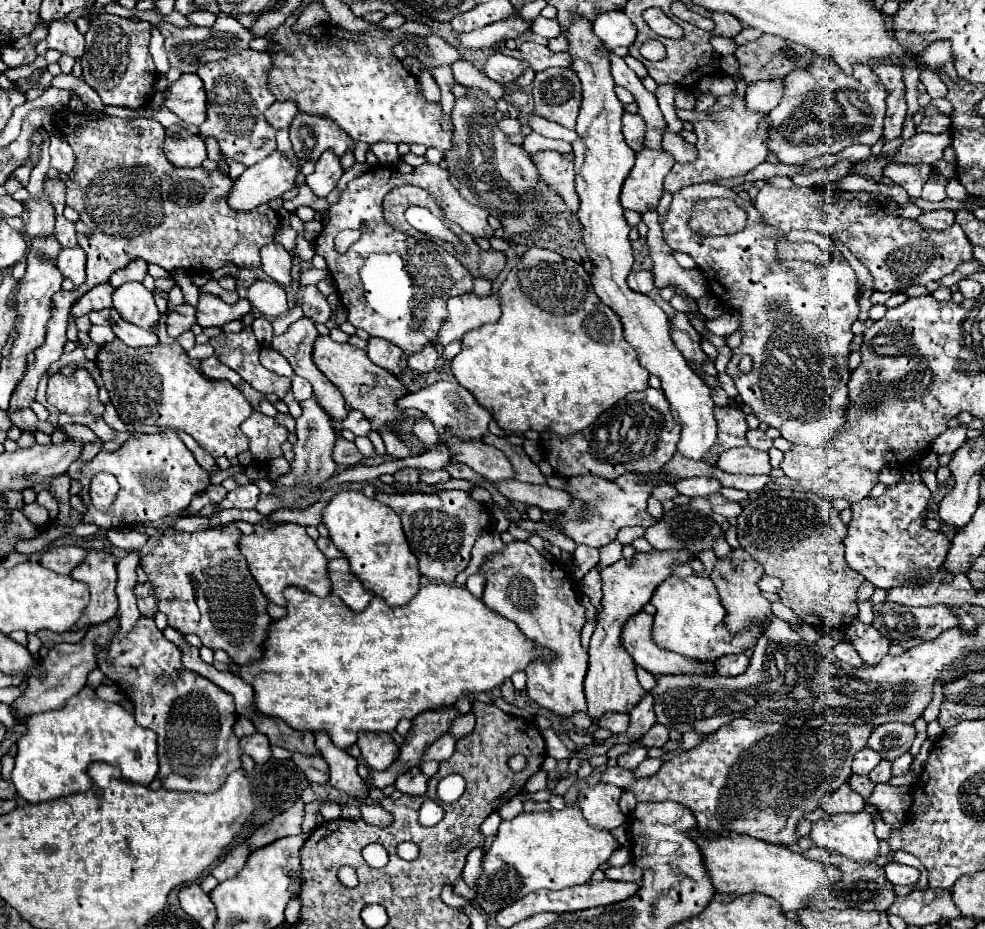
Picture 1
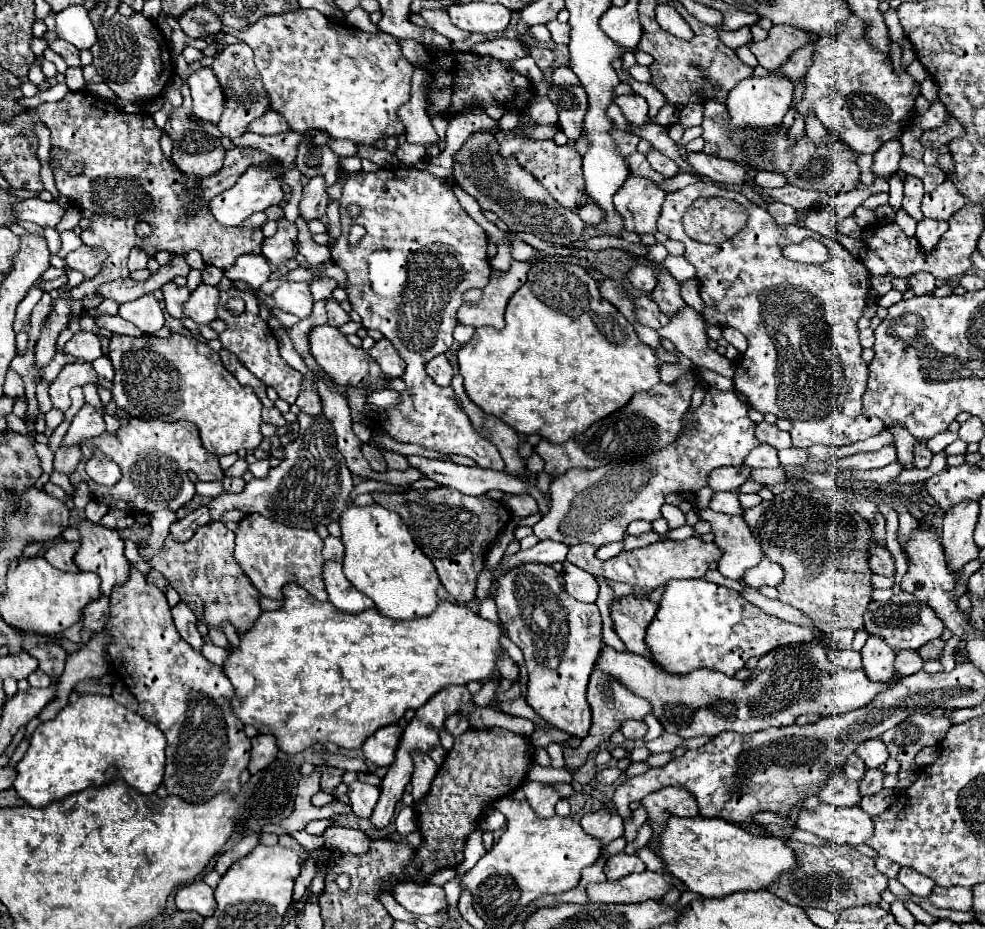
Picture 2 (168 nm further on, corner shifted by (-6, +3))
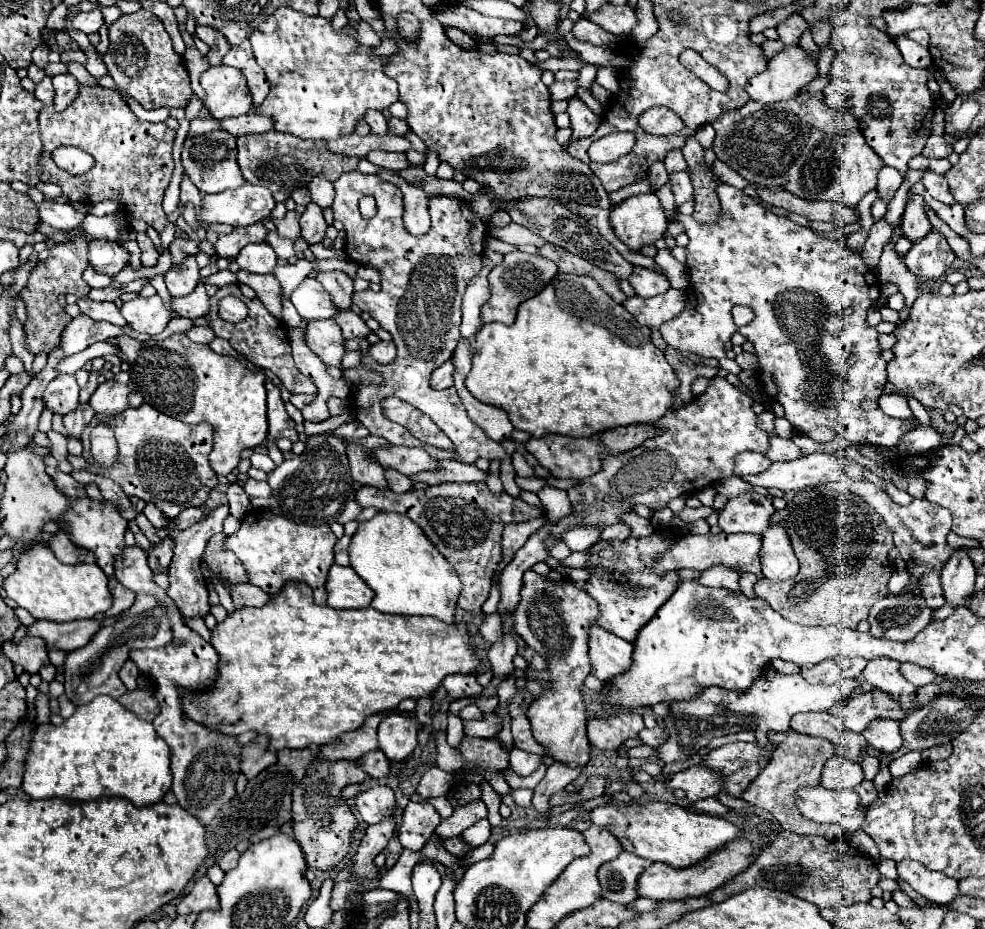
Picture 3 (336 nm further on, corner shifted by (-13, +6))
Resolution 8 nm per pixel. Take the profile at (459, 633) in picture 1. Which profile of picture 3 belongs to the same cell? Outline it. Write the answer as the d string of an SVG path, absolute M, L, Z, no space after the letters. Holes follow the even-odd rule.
M288 581L282 587L282 591L278 595L272 595L270 603L266 603L260 609L242 607L242 609L236 609L234 613L230 613L226 617L226 621L218 623L216 629L212 631L212 647L220 655L218 681L204 695L186 695L186 699L184 699L186 715L192 717L198 723L204 723L204 725L210 725L210 723L212 725L216 725L216 723L234 723L234 725L238 725L240 731L254 729L254 731L270 737L270 749L272 751L280 751L284 747L288 747L288 749L304 749L304 747L310 747L310 745L336 743L342 733L358 729L364 723L366 717L396 711L398 703L404 701L404 699L418 701L418 699L424 699L424 697L432 697L434 691L438 689L438 685L444 681L446 675L450 675L450 673L476 673L476 669L480 669L480 665L482 665L480 657L476 657L476 649L478 647L472 643L472 635L470 635L466 623L448 623L442 629L442 621L438 621L434 617L384 615L384 613L376 611L374 607L356 609L356 611L354 609L338 611L338 609L332 609L328 605L320 607L320 605L314 603L312 589L306 583L302 583L302 581Z

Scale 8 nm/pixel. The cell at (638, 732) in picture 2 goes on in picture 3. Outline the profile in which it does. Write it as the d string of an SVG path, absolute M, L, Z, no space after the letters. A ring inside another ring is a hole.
M654 727L654 729L642 729L640 731L640 741L644 743L644 745L650 745L650 747L660 747L664 741L666 741L666 737L668 737L668 733L662 729L662 727Z

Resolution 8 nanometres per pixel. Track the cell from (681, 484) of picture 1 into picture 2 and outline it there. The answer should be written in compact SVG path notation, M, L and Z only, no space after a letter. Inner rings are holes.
M747 464L715 468L715 472L711 472L711 476L709 476L709 486L715 492L719 492L719 490L737 490L745 480L749 480L751 472L753 472L753 468L749 468Z

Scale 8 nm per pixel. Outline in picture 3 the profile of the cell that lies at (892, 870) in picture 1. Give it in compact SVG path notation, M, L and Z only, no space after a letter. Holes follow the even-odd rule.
M898 861L898 875L920 895L936 903L950 903L958 895L958 881L946 877L944 873L930 871L918 861Z

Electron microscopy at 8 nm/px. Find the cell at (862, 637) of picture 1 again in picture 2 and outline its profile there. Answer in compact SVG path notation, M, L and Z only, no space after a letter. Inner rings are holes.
M869 636L869 640L861 650L861 656L863 656L863 672L869 680L891 682L895 678L895 670L893 670L895 654L877 636Z

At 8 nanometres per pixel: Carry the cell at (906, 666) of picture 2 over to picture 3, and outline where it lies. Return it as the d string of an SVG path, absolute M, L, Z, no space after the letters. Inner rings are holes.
M900 663L900 673L904 673L904 677L912 683L912 685L926 685L930 681L936 681L938 675L930 669L924 669L924 667L918 667L918 665L912 665L912 663Z

